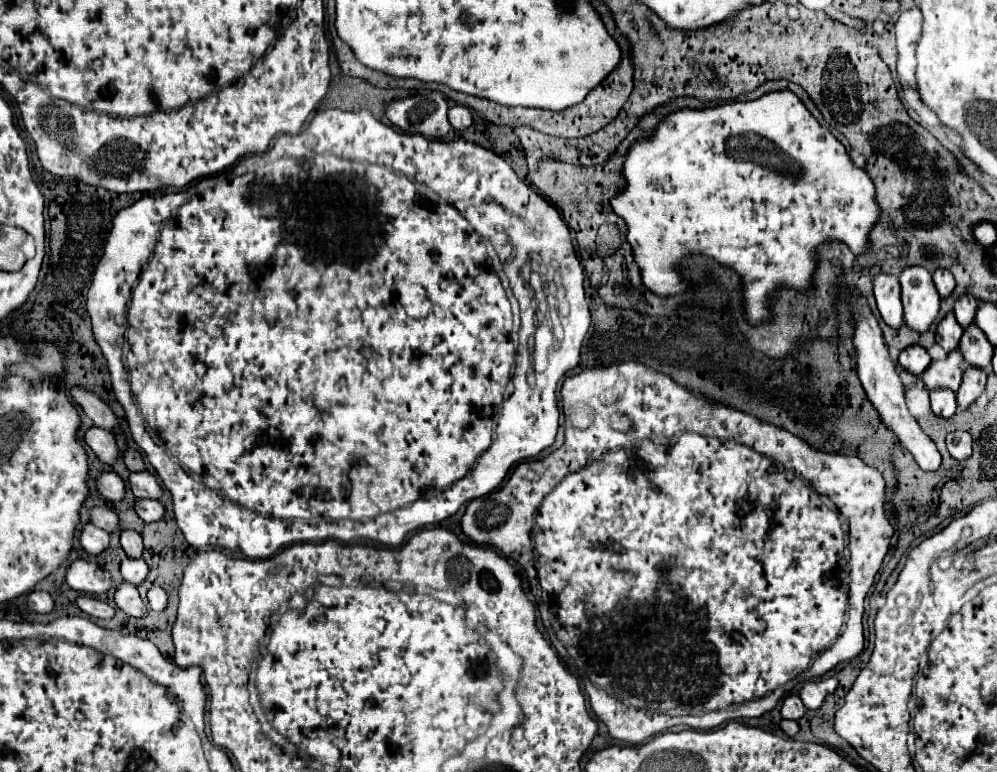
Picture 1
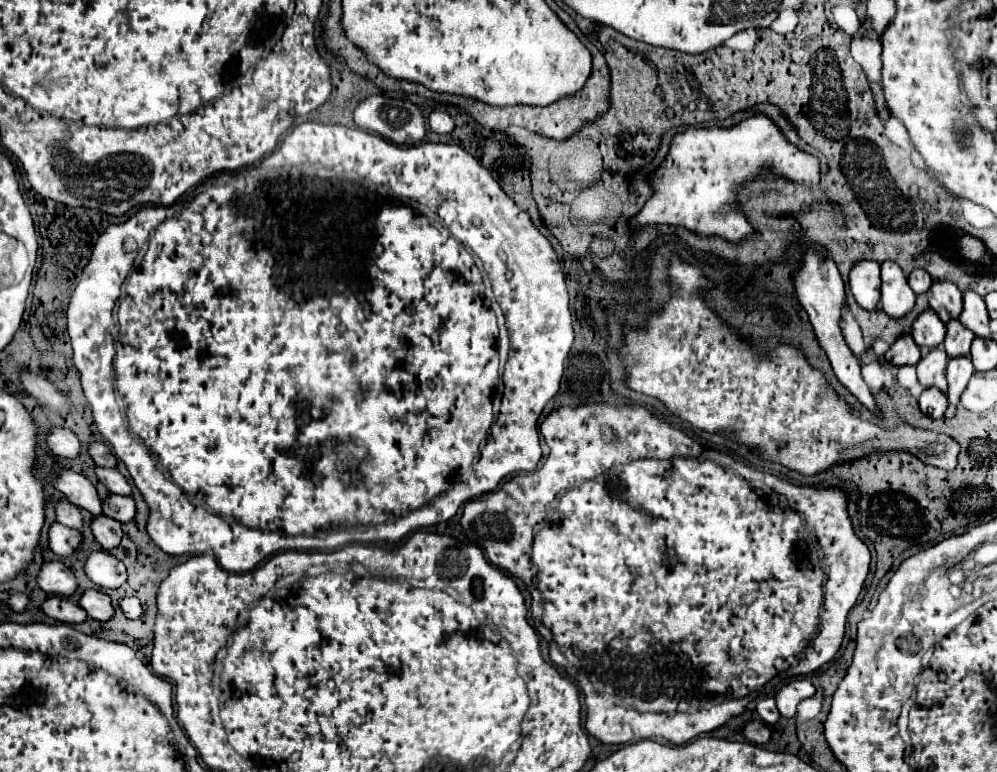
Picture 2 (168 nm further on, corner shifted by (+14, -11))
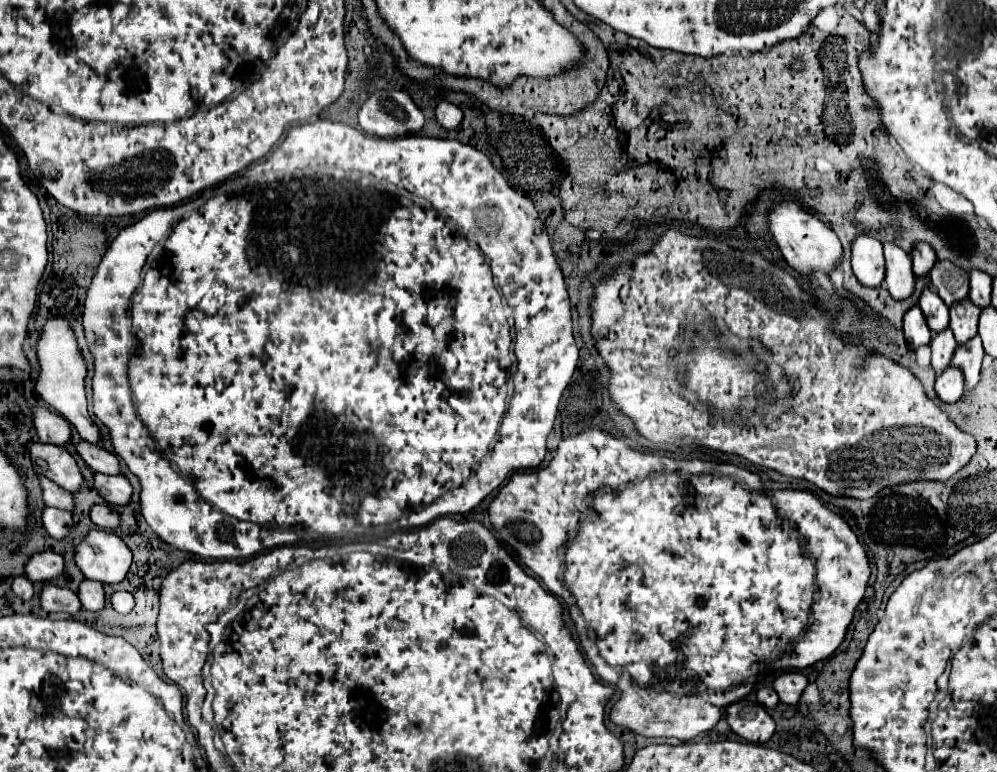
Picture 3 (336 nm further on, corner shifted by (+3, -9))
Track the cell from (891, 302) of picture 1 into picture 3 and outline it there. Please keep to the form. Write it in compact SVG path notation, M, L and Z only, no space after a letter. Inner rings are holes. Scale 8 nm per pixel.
M859 235L851 243L851 265L855 277L867 287L879 287L885 279L883 245L869 237Z

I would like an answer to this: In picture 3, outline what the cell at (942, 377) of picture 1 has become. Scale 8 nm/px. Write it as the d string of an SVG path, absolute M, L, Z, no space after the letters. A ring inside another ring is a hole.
M943 329L941 333L933 333L931 337L931 349L933 349L933 359L931 359L931 367L939 373L941 369L945 369L951 359L953 359L953 353L957 349L957 341L953 337L953 331L951 329Z

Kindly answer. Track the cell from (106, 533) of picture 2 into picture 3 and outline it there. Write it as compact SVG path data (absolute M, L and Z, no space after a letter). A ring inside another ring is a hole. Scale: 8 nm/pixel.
M93 505L91 521L101 529L115 529L119 525L119 515L107 505Z

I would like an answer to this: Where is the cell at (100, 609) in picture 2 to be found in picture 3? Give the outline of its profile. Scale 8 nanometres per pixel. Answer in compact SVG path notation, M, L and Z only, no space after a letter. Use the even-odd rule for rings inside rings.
M83 579L79 583L79 591L77 597L81 599L83 609L87 611L101 611L105 605L105 593L103 593L103 585L91 579Z

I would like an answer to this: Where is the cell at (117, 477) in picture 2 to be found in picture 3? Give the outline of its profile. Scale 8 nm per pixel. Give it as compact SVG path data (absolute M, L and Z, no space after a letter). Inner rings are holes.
M79 441L75 445L77 453L81 459L85 459L85 463L93 469L93 471L99 471L99 473L105 473L105 475L119 475L119 459L105 451L101 445L89 445L89 441Z

